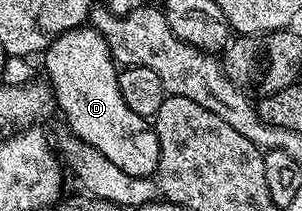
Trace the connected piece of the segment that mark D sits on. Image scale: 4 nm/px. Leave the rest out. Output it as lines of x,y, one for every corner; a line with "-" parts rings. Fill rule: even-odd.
87,24
72,28
53,39
41,59
54,103
61,110
70,133
95,147
126,174
152,177
159,160
158,134
146,117
136,114
123,100
119,91
119,68
105,36

